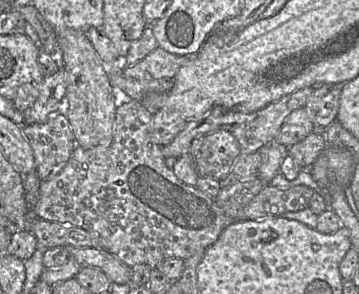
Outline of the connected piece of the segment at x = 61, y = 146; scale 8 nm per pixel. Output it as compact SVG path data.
M59 111L53 114L45 123L24 124L22 130L33 149L35 171L42 181L49 180L60 173L75 147L79 146L67 116Z

